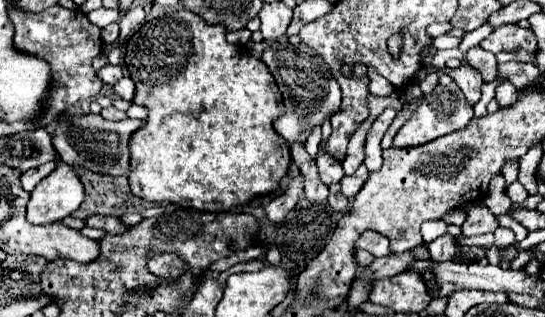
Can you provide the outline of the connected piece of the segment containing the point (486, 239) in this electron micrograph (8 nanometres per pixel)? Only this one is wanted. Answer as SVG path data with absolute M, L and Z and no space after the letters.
M492 233L478 235L478 237L464 237L464 235L460 235L460 237L456 237L456 241L458 241L460 245L478 245L478 247L490 247L490 245L494 245L494 235L492 235Z

